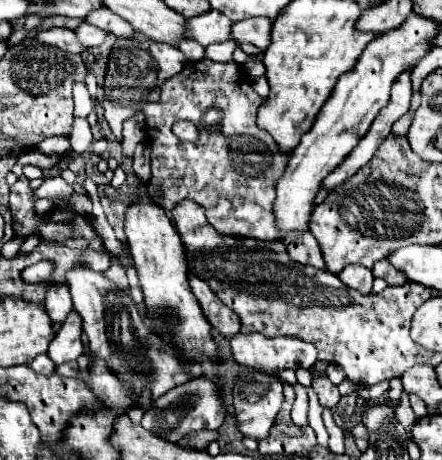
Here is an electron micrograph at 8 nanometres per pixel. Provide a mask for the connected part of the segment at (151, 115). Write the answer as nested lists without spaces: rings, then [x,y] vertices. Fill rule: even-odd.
[[[202,59],[196,63],[188,63],[180,75],[168,79],[162,87],[162,97],[156,103],[144,105],[146,127],[152,139],[152,185],[162,189],[160,205],[166,213],[170,213],[180,201],[190,199],[204,207],[208,223],[222,235],[242,237],[242,239],[258,239],[258,241],[274,241],[278,235],[278,227],[274,223],[272,205],[276,199],[276,181],[284,173],[290,155],[284,155],[276,149],[272,137],[256,127],[256,111],[262,105],[262,97],[254,93],[244,71],[238,63],[216,63],[210,59]],[[176,121],[192,121],[198,127],[196,141],[180,141],[172,133],[172,123]]]

